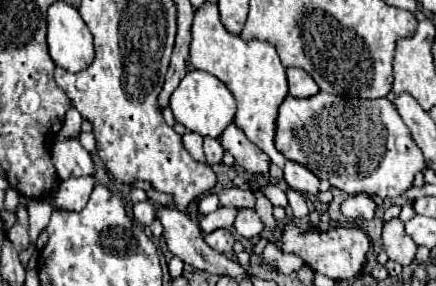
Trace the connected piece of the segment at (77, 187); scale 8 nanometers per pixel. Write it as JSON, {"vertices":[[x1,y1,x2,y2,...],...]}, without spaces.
{"vertices":[[95,176,69,178,69,180,63,180,59,184,59,192,55,192,55,196,49,196,47,200,53,208,79,212,81,208,85,208,93,186,95,186]]}

